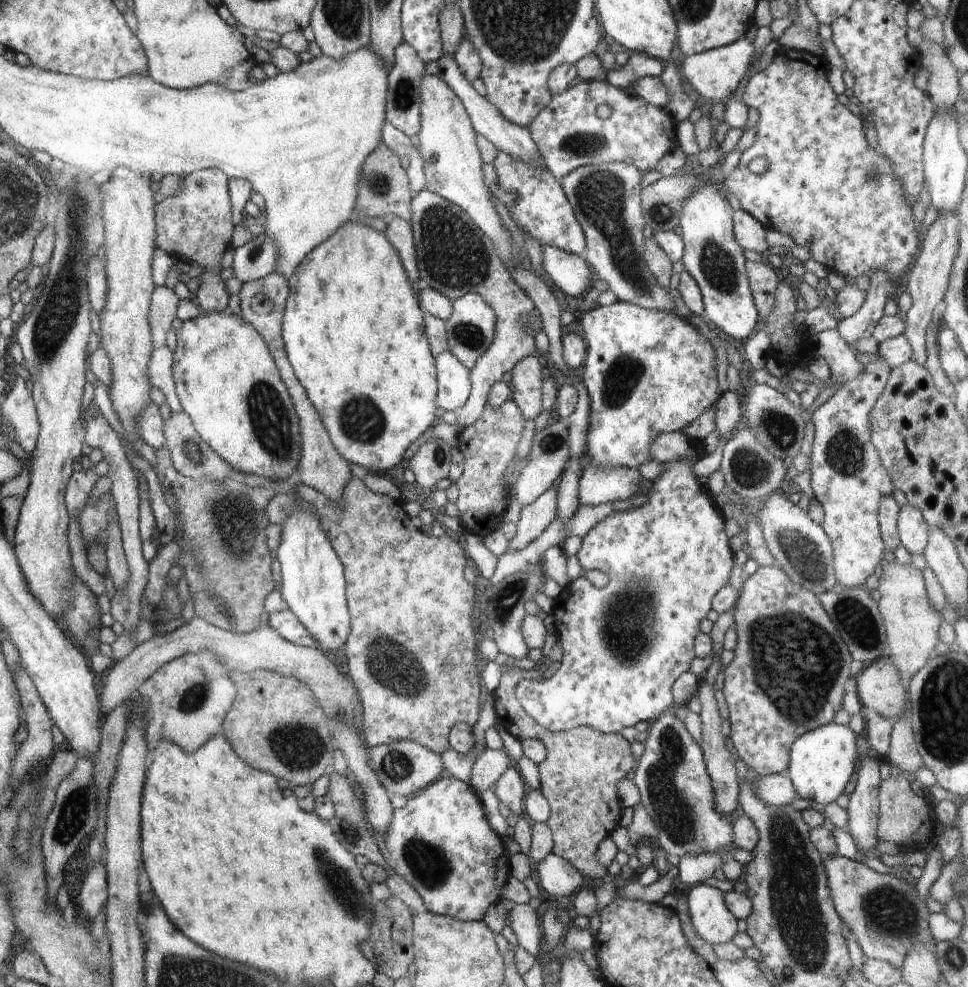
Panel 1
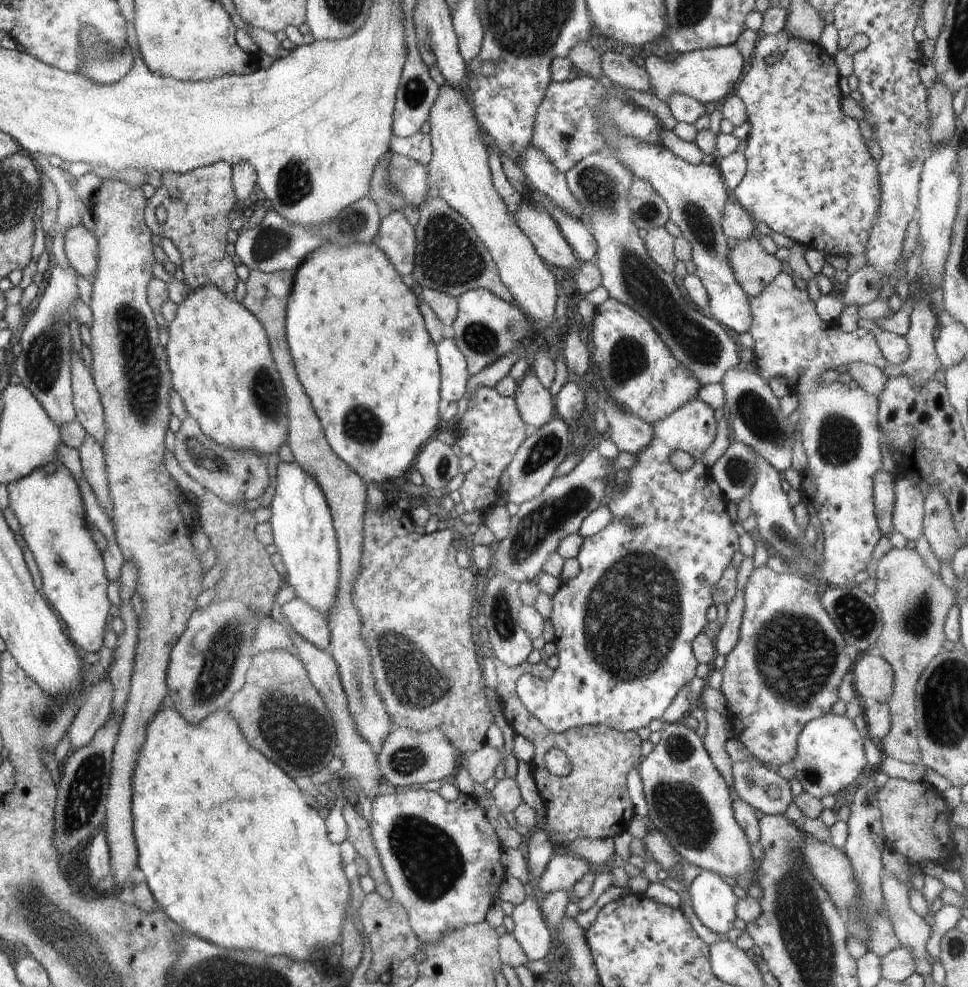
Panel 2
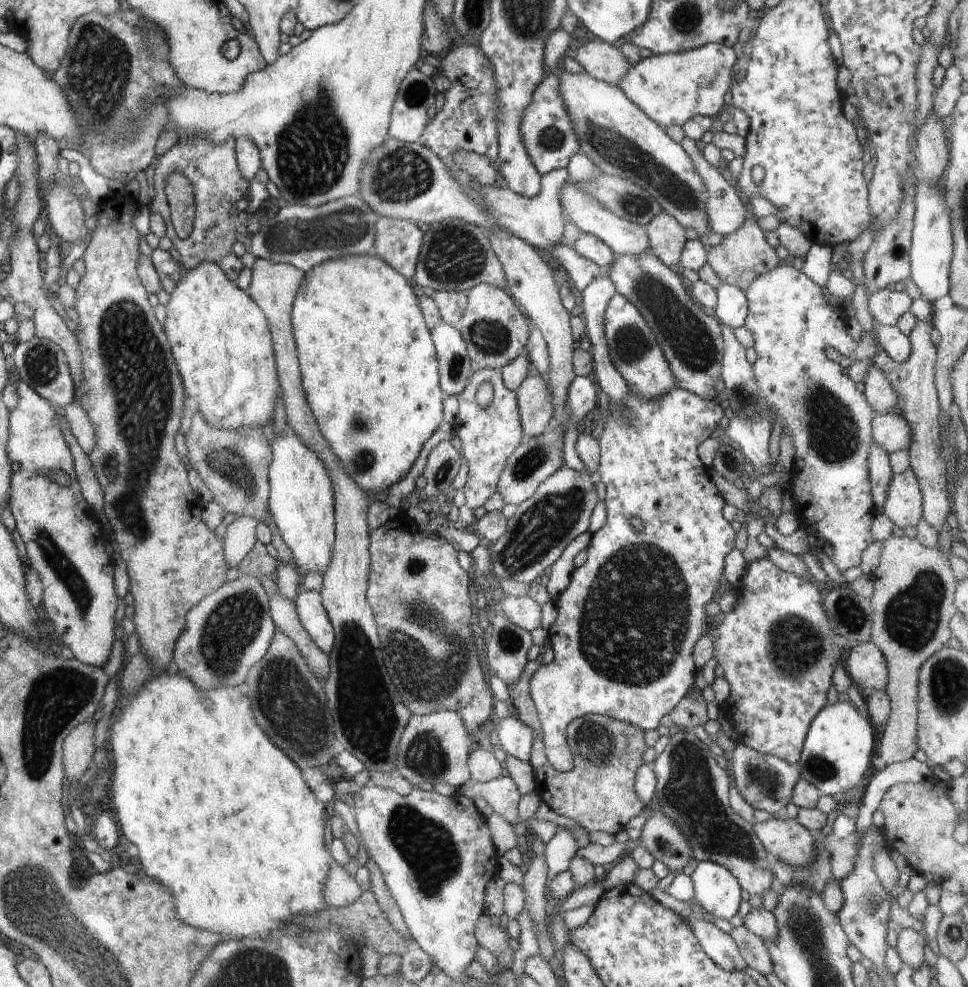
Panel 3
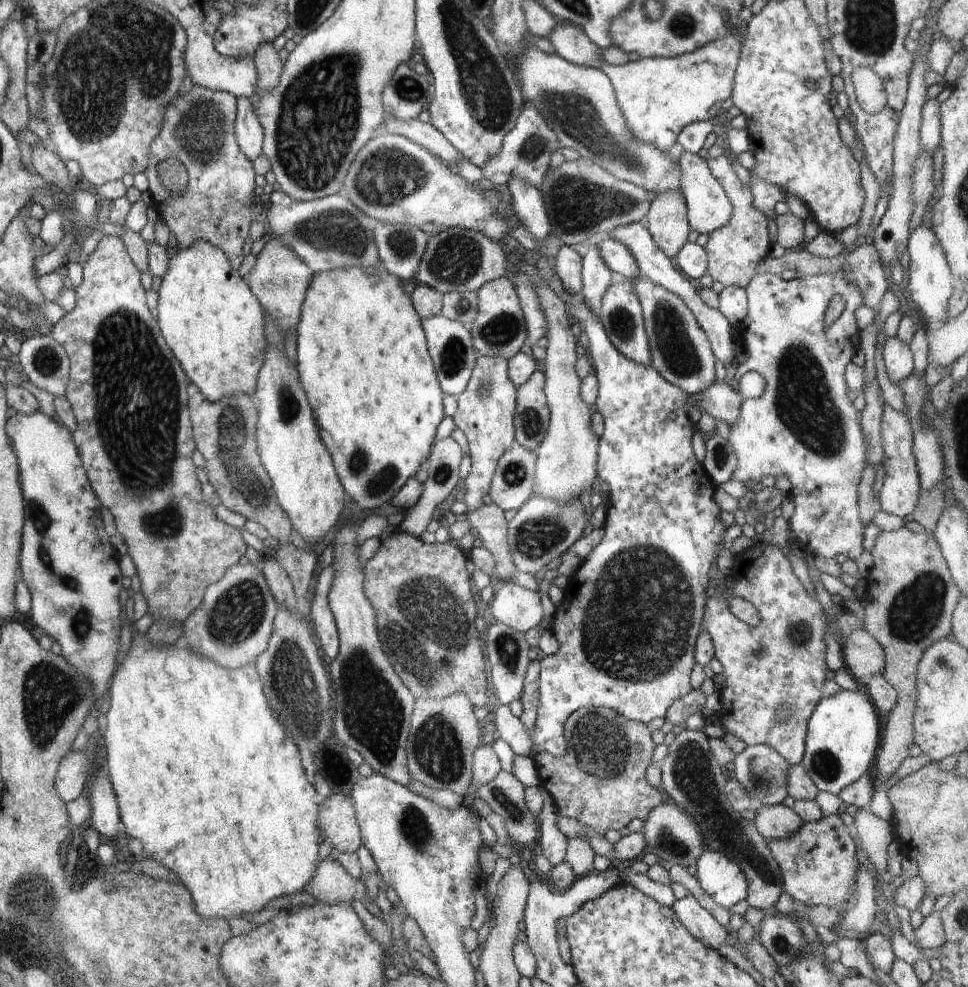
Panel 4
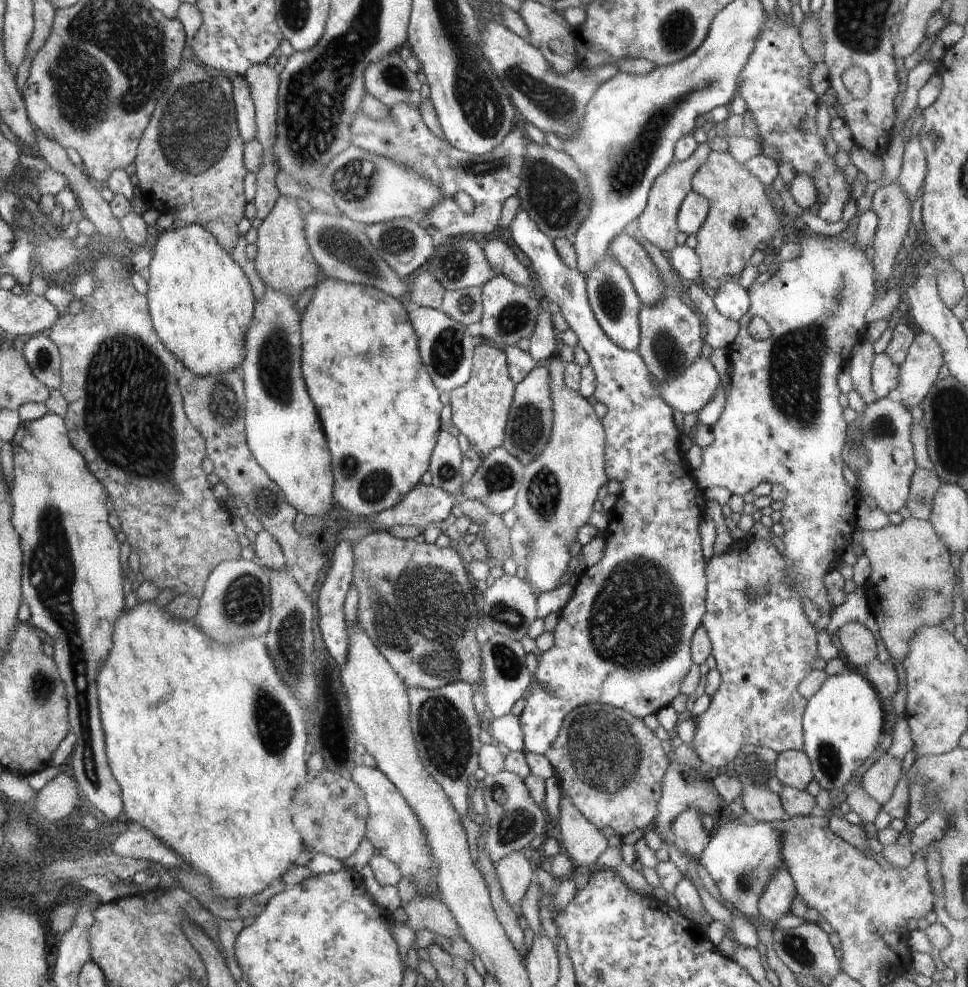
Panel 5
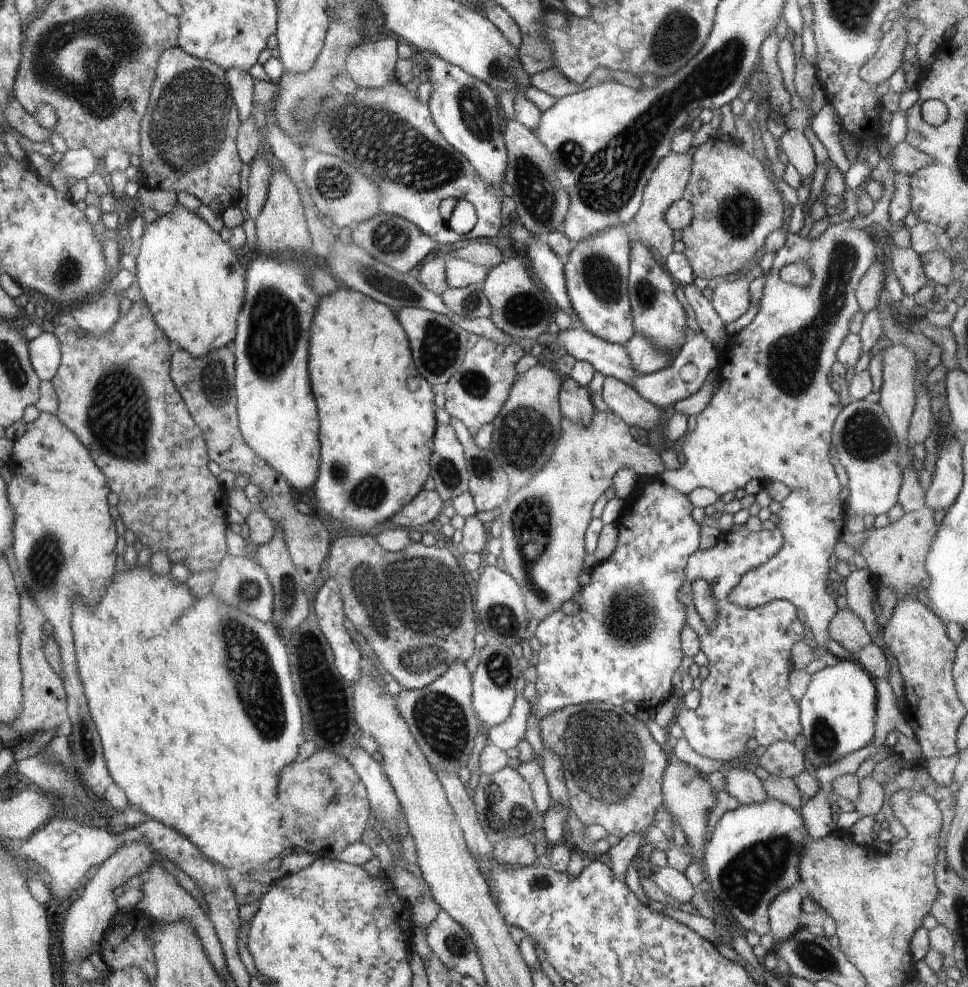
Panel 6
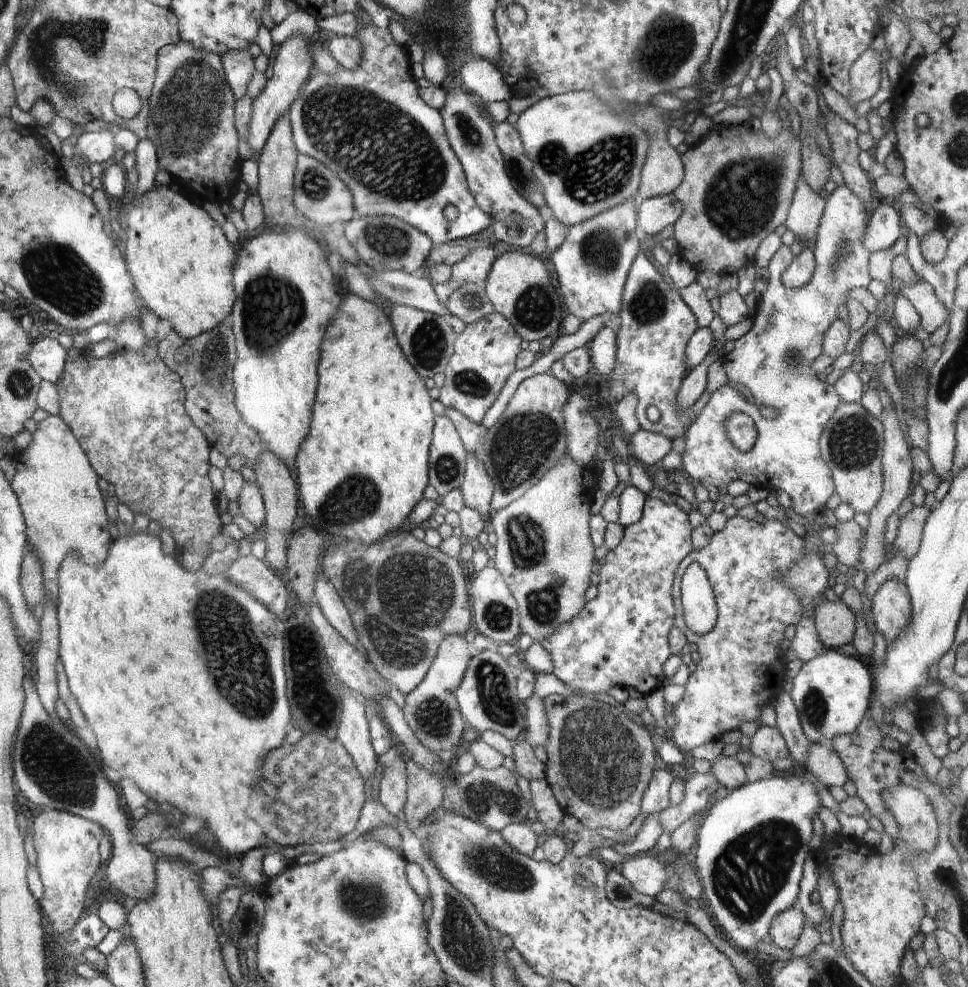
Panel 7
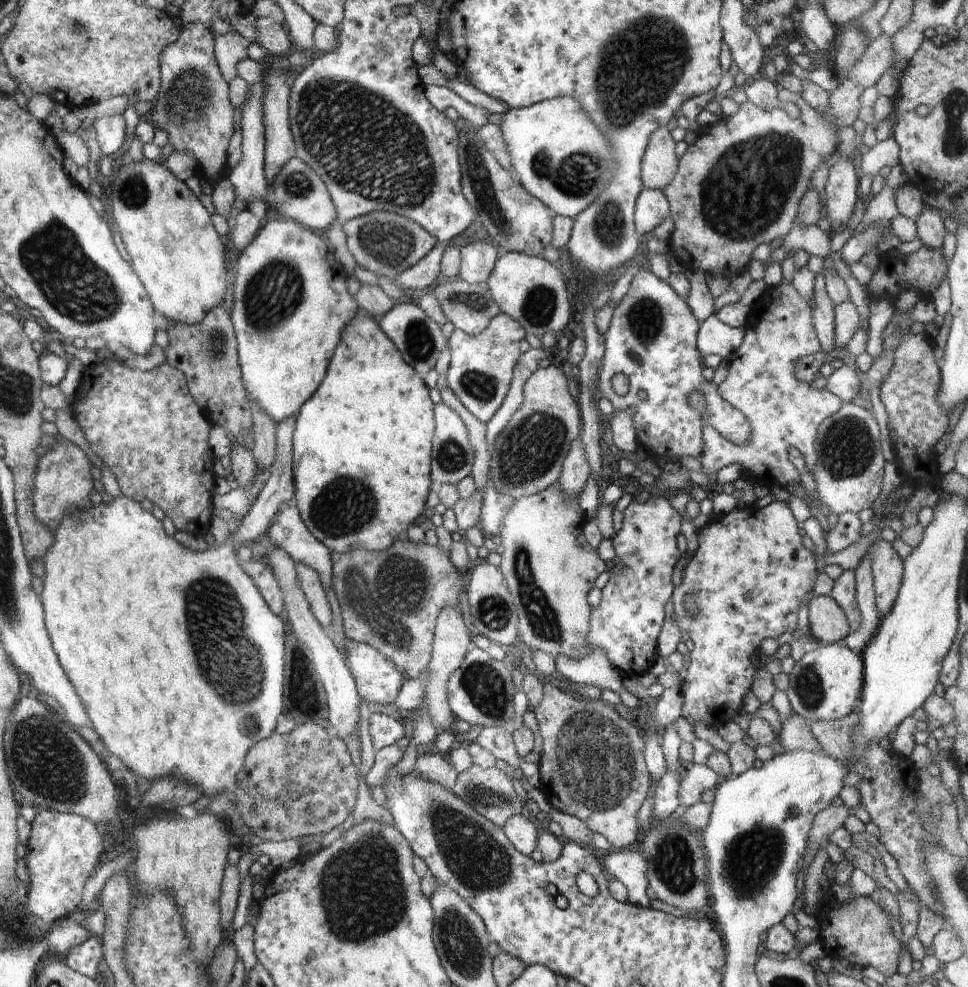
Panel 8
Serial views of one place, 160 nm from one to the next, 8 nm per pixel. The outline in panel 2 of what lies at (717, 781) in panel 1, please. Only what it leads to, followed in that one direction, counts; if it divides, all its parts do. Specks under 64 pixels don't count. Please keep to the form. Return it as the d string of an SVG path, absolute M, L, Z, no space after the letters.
M705 709L706 732L701 737L706 752L710 755L711 761L719 770L722 778L730 787L735 784L733 779L732 758L725 749L725 744L729 741L726 735L726 728L731 728L728 717L718 714L715 710Z

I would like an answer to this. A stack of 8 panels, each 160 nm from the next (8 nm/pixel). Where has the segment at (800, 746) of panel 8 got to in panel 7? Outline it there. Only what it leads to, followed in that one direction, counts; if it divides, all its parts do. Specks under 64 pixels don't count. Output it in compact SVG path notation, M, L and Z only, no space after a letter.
M808 742L808 756L804 764L804 770L814 774L828 789L843 788L848 781L844 764L827 744Z

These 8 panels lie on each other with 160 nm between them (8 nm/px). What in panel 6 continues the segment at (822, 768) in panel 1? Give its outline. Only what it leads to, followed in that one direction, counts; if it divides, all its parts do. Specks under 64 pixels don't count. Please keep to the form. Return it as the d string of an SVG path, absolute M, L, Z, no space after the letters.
M839 660L835 666L812 674L800 706L801 734L807 742L806 758L815 768L838 762L842 756L862 750L873 743L877 691L875 680L857 662Z

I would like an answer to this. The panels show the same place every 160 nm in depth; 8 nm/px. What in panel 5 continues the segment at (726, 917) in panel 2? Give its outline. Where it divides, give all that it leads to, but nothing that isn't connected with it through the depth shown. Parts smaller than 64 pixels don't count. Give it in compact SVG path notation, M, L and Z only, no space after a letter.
M733 814L728 816L728 822L711 838L698 863L708 870L721 897L728 902L732 910L742 913L753 923L764 921L757 904L771 874L776 869L784 869L781 860L781 835L772 826L773 823L757 821L754 826L749 826L740 817Z

